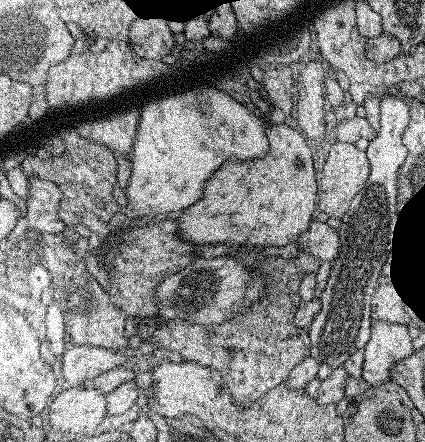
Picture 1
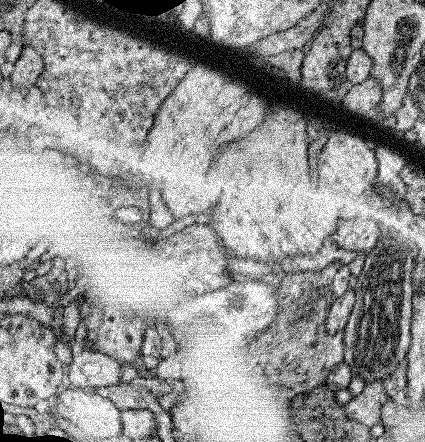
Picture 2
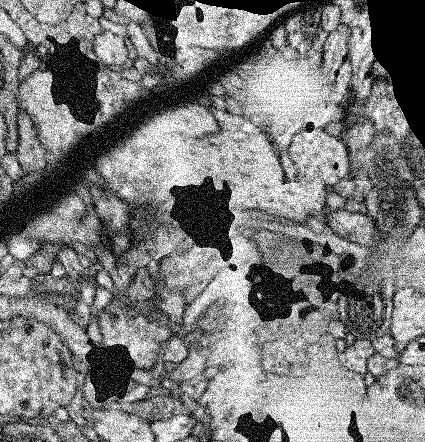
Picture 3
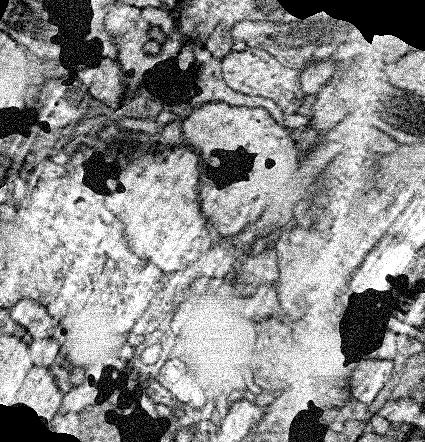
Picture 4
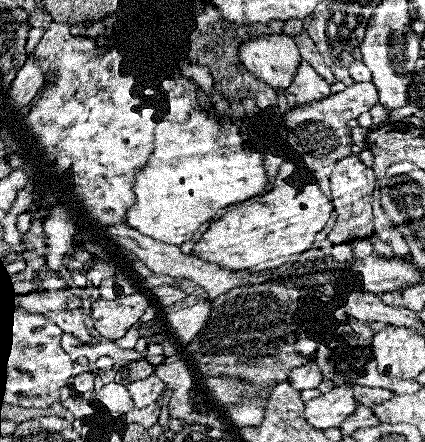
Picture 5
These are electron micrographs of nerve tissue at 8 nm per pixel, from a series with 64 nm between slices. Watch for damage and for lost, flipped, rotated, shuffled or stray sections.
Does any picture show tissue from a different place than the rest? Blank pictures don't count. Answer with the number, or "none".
none

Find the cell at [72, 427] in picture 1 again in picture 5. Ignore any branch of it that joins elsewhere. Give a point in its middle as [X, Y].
[111, 396]

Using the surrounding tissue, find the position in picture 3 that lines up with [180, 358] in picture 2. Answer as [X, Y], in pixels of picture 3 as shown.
[203, 353]

